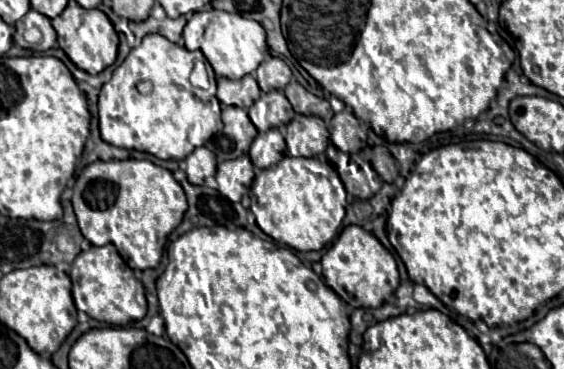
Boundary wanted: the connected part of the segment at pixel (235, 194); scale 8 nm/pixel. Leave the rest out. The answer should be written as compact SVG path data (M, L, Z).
M247 155L217 165L215 174L218 192L229 201L241 201L243 193L249 191L253 181L253 163Z

